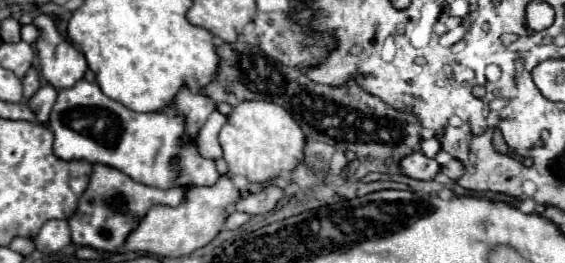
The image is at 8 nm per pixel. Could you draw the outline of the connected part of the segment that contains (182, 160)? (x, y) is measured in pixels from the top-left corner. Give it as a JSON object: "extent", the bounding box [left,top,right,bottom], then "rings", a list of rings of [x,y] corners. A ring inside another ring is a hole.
{"extent":[48,79,220,189],"rings":[[[80,79],[70,89],[58,91],[58,101],[52,107],[48,125],[54,131],[54,153],[64,161],[84,159],[88,163],[110,165],[126,173],[130,179],[158,189],[168,189],[174,185],[214,185],[220,177],[216,171],[216,163],[200,155],[196,141],[186,139],[186,121],[182,121],[182,117],[168,113],[136,113],[120,101],[106,97],[96,83],[90,83],[86,79]]]}

